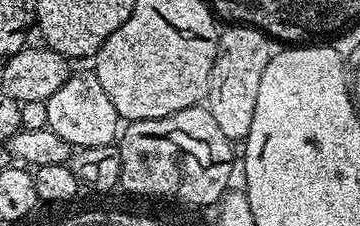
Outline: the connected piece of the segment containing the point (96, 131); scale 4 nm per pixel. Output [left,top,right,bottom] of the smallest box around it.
[46,71,120,149]

